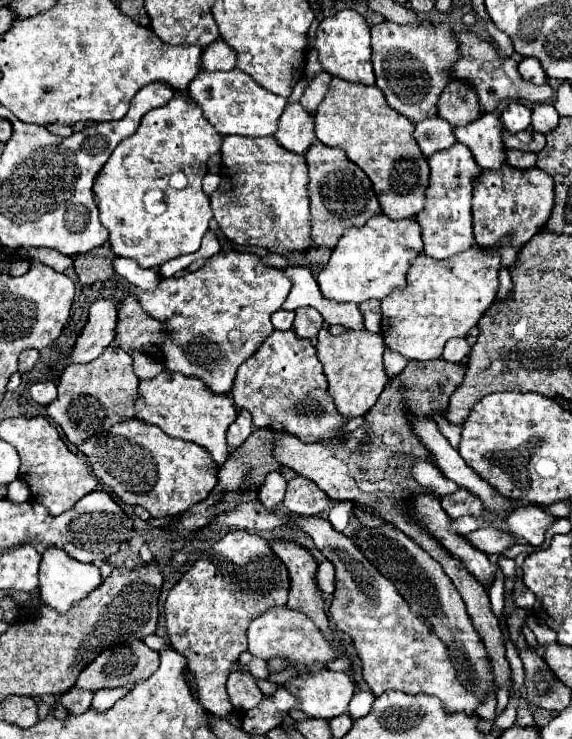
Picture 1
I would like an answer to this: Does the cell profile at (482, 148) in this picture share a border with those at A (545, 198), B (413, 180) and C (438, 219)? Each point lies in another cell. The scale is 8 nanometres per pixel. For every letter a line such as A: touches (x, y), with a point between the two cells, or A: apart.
A: touches (494, 168)
B: apart
C: touches (471, 153)

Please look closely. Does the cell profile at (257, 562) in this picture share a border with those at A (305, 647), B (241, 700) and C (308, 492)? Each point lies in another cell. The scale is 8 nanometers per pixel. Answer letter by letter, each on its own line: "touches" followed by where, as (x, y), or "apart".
A: touches (256, 618)
B: touches (228, 693)
C: apart

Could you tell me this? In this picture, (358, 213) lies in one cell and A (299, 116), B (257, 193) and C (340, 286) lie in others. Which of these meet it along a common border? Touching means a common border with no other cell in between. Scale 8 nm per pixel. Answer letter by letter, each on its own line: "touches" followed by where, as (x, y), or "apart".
A: touches (310, 146)
B: touches (309, 199)
C: touches (355, 227)

